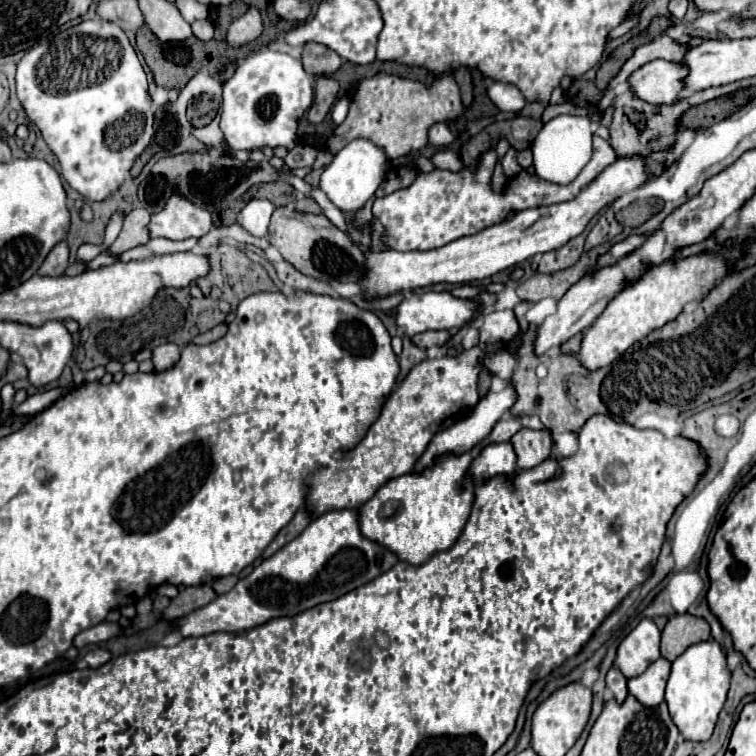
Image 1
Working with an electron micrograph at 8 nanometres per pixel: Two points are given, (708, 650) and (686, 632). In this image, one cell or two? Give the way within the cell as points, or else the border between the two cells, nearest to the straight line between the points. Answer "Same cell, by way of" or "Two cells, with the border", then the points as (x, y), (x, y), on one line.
Two cells, with the border (672, 663), (691, 645), (712, 639)

